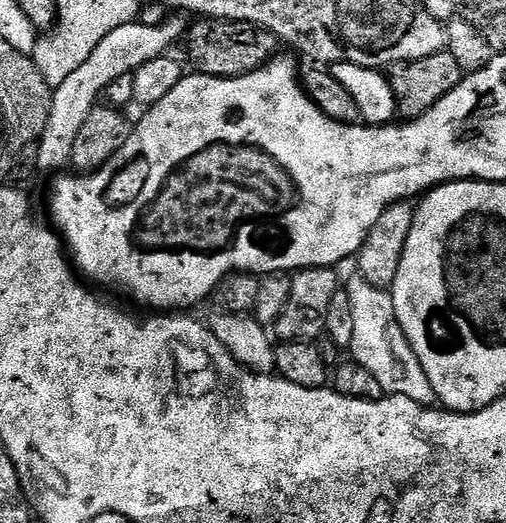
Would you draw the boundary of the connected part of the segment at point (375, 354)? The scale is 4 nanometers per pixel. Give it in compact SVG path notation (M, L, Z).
M356 277L350 283L348 296L355 321L355 339L352 346L353 362L364 365L380 381L383 392L408 397L421 407L434 407L438 394L428 381L428 373L420 365L400 321L396 317L394 296L389 290L377 287L363 277Z

